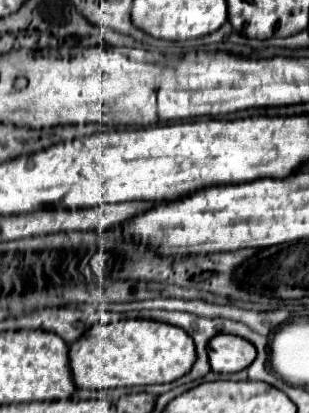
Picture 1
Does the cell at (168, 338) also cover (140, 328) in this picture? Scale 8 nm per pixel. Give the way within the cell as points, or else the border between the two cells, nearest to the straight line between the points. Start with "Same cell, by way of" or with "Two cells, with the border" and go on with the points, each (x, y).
Same cell, by way of (148, 336)

